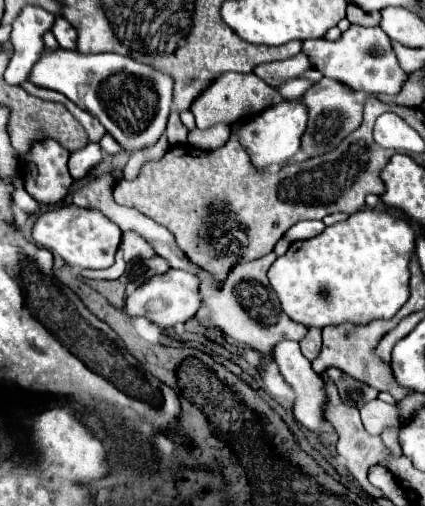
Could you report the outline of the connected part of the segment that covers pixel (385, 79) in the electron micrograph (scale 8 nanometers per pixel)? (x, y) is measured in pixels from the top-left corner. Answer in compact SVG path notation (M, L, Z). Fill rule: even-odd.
M352 25L338 41L308 39L304 41L302 53L306 53L312 65L326 77L350 85L352 89L362 89L370 93L396 95L406 81L406 73L400 69L388 35L380 27L360 27Z

